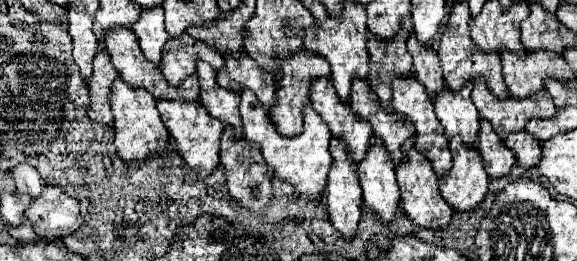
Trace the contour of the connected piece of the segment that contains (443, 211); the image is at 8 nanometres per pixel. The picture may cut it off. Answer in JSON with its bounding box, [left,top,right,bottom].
[395,136,451,228]

